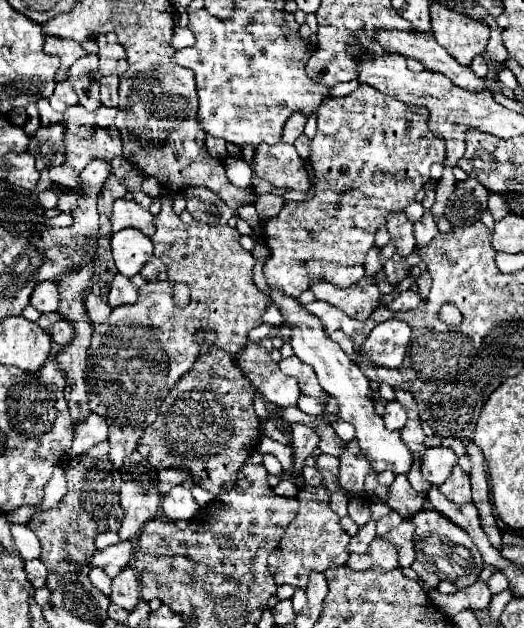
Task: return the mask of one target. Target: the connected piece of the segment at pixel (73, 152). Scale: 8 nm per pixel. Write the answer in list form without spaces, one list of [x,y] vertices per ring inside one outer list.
[[[72,106],[72,114],[66,114],[64,119],[65,133],[64,146],[67,150],[65,154],[65,162],[59,168],[51,168],[49,176],[53,180],[53,184],[61,186],[61,188],[77,188],[79,186],[79,174],[81,170],[93,160],[93,158],[105,158],[111,160],[115,156],[123,156],[123,142],[119,136],[119,130],[115,125],[108,128],[101,128],[96,125],[94,113],[89,112],[83,106]]]

